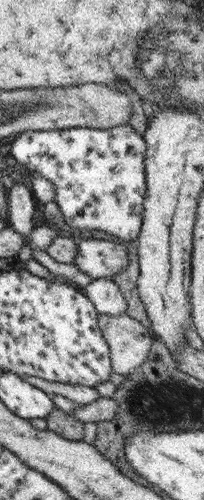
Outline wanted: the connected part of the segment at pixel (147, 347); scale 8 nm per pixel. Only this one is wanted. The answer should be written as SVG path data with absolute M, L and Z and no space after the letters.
M99 313L98 324L109 344L113 372L124 376L133 373L150 353L156 353L148 327L131 316Z

